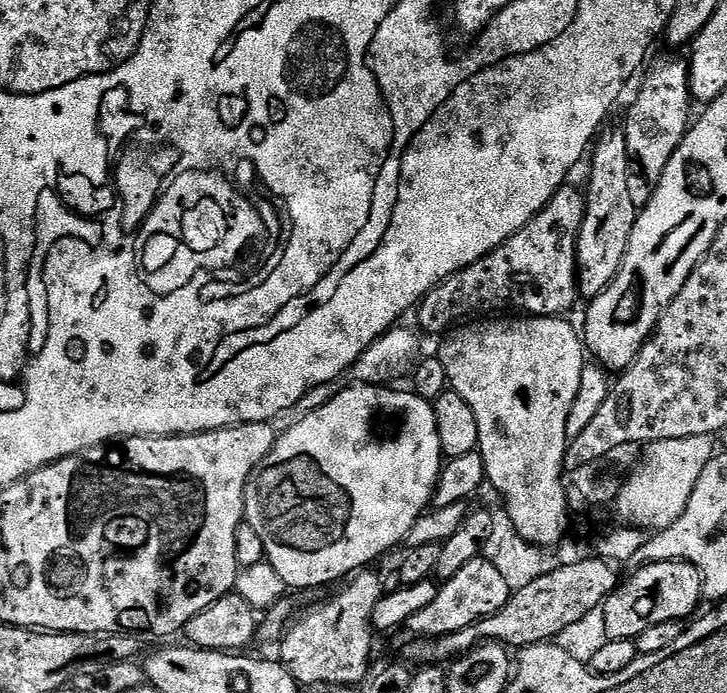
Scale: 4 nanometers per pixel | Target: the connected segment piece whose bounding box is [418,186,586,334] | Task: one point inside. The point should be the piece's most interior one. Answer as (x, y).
(535, 272)

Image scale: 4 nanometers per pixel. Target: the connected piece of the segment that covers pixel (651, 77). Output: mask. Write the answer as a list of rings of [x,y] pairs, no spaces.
[[[660,60],[650,68],[647,69],[648,77],[641,84],[636,101],[628,110],[628,117],[622,121],[628,155],[634,165],[630,174],[630,198],[638,210],[652,201],[652,194],[656,191],[670,158],[674,158],[674,150],[678,150],[683,142],[694,116],[688,60]]]

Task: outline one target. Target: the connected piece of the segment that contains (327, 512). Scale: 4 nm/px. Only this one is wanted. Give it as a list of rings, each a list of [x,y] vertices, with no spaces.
[[[357,383],[343,389],[334,399],[321,409],[314,410],[306,418],[302,418],[277,439],[275,447],[268,455],[267,466],[261,467],[248,482],[244,491],[244,518],[253,527],[262,540],[267,563],[281,575],[282,582],[289,589],[320,588],[323,584],[332,584],[335,580],[343,581],[353,574],[367,569],[379,556],[384,556],[395,544],[403,545],[408,539],[410,530],[418,522],[418,518],[429,511],[436,495],[436,484],[440,481],[442,453],[438,426],[436,425],[436,409],[429,401],[416,395],[415,391],[395,392],[392,386],[377,386],[375,384]]]

